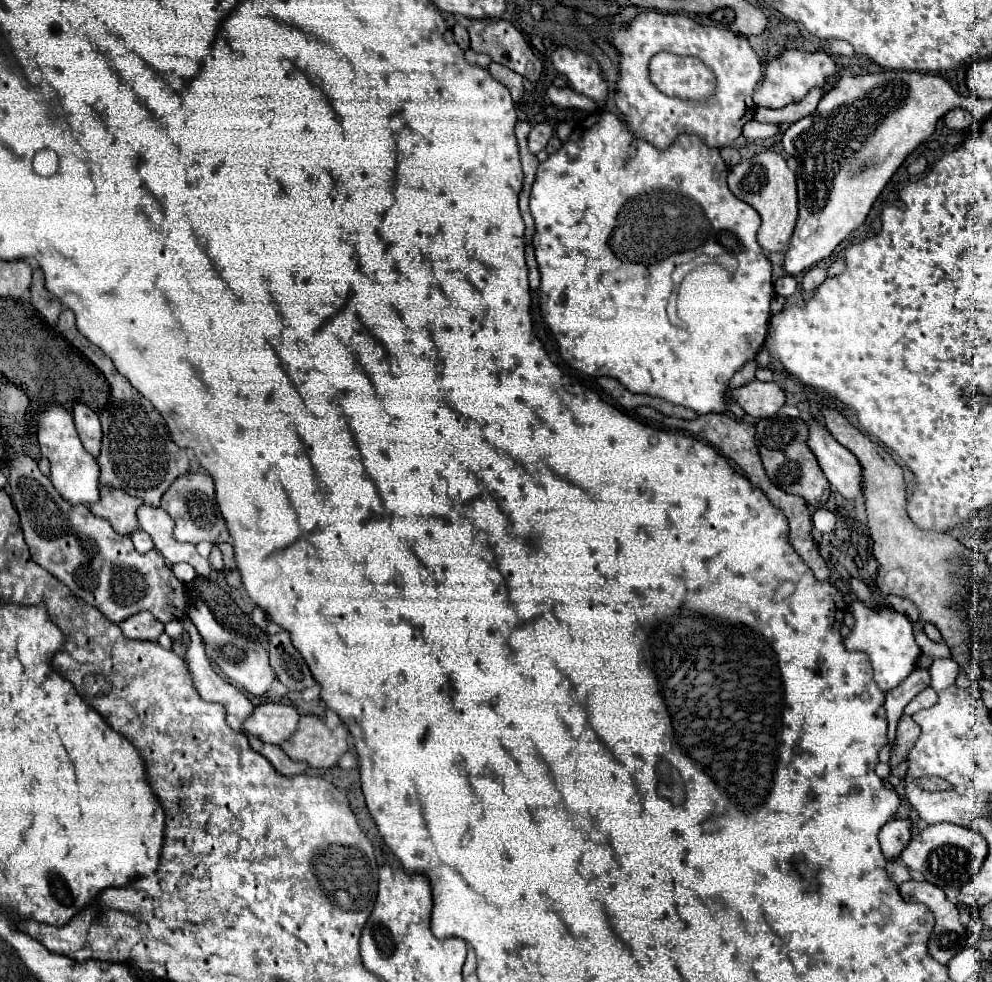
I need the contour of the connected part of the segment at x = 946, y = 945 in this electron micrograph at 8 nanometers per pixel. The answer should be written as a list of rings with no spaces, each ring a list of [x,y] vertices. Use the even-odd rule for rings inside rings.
[[[907,881],[899,885],[899,893],[905,901],[923,903],[933,911],[935,929],[929,939],[929,953],[939,963],[947,963],[953,955],[969,945],[969,933],[959,921],[957,907],[937,885],[931,885],[927,881]]]

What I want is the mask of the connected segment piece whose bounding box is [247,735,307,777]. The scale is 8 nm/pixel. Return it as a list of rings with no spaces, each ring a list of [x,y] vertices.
[[[247,735],[247,739],[249,739],[249,745],[251,745],[257,753],[261,753],[261,755],[275,767],[277,773],[281,773],[281,775],[285,775],[285,777],[295,777],[295,775],[303,775],[303,773],[307,771],[307,765],[305,765],[305,763],[291,761],[277,745],[267,745],[267,743],[259,741],[259,739],[253,737],[253,735]]]

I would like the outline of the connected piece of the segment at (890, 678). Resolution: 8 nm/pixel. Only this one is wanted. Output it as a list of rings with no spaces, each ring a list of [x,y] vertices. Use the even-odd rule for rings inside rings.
[[[851,601],[849,611],[855,617],[855,625],[843,641],[845,647],[853,651],[863,651],[869,655],[873,671],[875,671],[875,683],[881,691],[895,689],[903,679],[909,677],[909,673],[915,671],[917,661],[921,657],[921,649],[915,643],[913,625],[909,617],[883,603],[879,603],[877,607],[869,607],[863,601]],[[889,615],[897,615],[897,619]]]

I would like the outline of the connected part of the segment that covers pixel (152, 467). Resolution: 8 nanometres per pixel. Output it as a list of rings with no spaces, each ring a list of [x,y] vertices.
[[[63,309],[57,331],[67,337],[71,345],[75,345],[107,379],[109,383],[109,405],[101,409],[101,427],[103,427],[103,445],[101,455],[97,457],[99,465],[99,483],[115,489],[123,489],[125,493],[139,497],[149,507],[159,507],[161,493],[173,483],[175,477],[181,477],[189,471],[189,459],[185,449],[177,447],[169,437],[169,429],[157,409],[115,369],[113,361],[103,355],[99,347],[89,343],[83,335],[79,335],[75,327],[75,315],[71,309]]]

